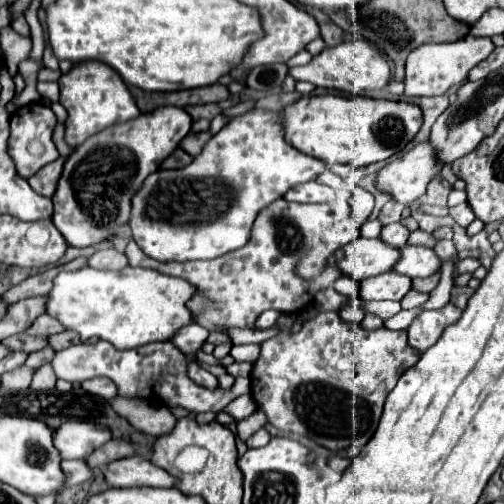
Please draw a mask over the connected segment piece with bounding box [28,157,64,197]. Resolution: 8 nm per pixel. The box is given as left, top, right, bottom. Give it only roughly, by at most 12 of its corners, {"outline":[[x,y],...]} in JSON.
{"outline":[[64,157],[42,167],[28,183],[38,195],[52,197]]}

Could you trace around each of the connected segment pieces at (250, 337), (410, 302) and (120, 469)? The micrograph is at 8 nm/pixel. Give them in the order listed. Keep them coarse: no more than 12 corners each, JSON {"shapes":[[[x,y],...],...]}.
{"shapes":[[[232,328],[227,334],[234,345],[261,344],[279,329]],[[410,291],[404,297],[402,309],[414,309],[428,301],[428,295]],[[138,455],[104,469],[110,487],[174,487],[176,479]]]}

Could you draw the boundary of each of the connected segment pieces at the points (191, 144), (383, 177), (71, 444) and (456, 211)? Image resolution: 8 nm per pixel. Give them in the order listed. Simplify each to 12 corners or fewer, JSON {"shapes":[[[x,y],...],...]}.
{"shapes":[[[188,133],[180,147],[196,157],[212,135]],[[430,141],[390,161],[376,187],[410,205],[442,171]],[[88,421],[54,431],[62,459],[84,459],[108,439],[108,429]],[[468,203],[452,207],[452,217],[466,229],[476,219]]]}

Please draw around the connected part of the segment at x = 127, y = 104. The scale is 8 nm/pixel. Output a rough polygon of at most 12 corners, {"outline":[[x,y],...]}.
{"outline":[[100,61],[60,77],[66,143],[140,115],[122,77]]}

